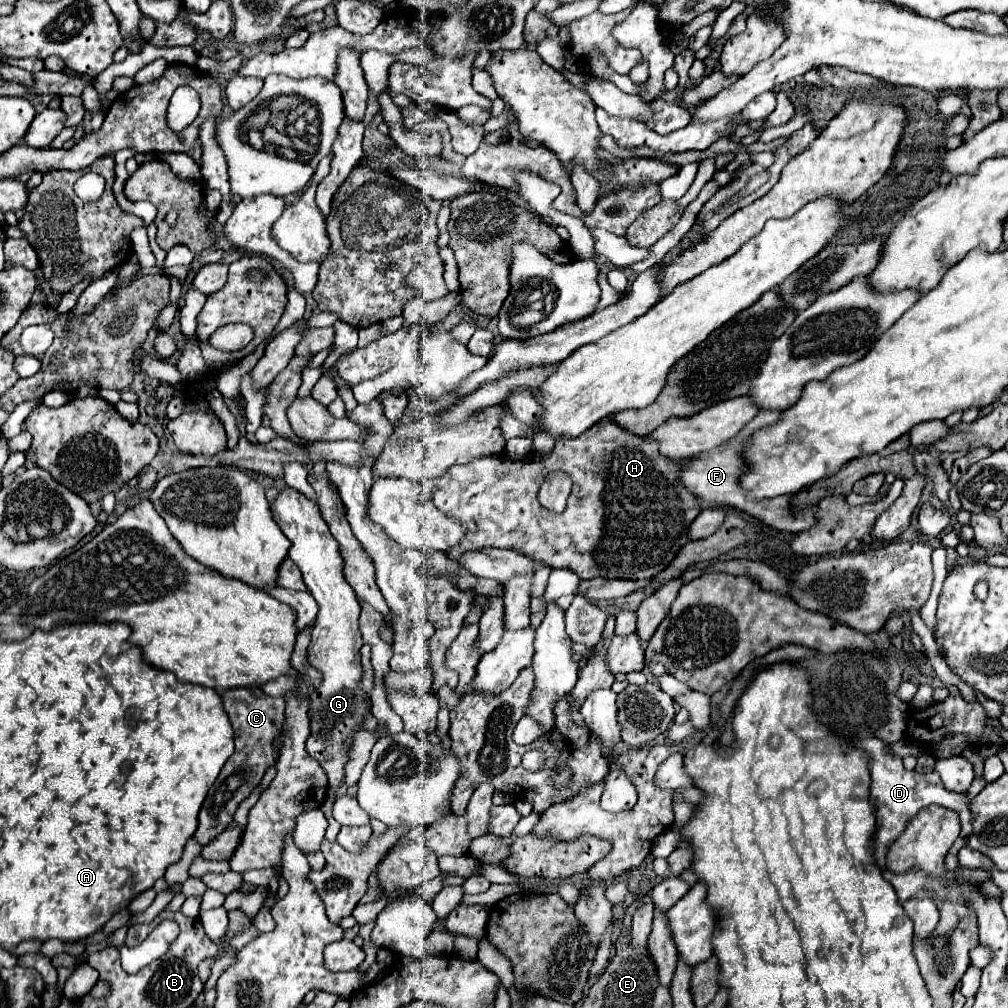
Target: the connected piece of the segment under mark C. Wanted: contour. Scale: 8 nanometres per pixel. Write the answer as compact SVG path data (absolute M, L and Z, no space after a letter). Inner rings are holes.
M233 688L223 692L221 698L225 704L225 712L229 714L229 720L235 730L235 752L225 762L219 778L211 786L201 806L199 828L195 832L201 844L209 844L215 836L219 836L227 828L239 802L253 792L253 788L261 782L265 770L277 760L277 754L271 744L273 744L273 738L281 732L281 726L285 720L285 700L265 696L261 688Z

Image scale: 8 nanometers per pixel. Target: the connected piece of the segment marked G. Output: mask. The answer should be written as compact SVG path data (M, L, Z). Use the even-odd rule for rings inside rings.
M285 488L279 492L277 500L271 504L275 522L281 532L291 540L289 558L299 566L305 586L319 604L317 622L313 628L313 640L307 650L309 664L321 672L321 686L309 696L309 720L311 734L307 738L307 752L315 758L327 772L329 788L335 794L345 778L345 764L349 760L349 750L353 748L353 738L361 730L371 706L361 690L359 682L363 676L359 650L363 638L359 632L359 602L357 594L349 586L343 574L343 560L339 554L339 544L329 532L329 526L319 514L319 508L307 500L301 492Z

